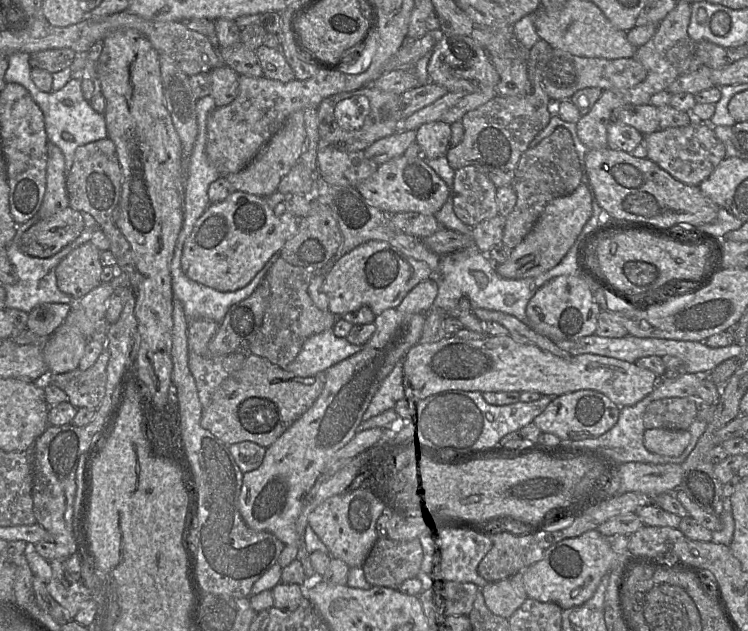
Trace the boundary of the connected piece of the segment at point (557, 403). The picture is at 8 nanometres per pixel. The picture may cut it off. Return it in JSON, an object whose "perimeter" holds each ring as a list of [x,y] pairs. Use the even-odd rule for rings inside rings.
{"perimeter":[[[578,390],[555,397],[532,422],[541,432],[556,435],[560,440],[583,440],[603,435],[617,423],[620,408],[595,390]]]}

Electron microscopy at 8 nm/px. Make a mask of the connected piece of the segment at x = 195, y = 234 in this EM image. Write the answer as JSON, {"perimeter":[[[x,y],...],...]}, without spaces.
{"perimeter":[[[235,190],[224,201],[210,204],[196,221],[182,250],[182,271],[191,280],[221,292],[242,289],[284,247],[286,241],[296,234],[298,226],[297,217],[288,212],[276,212],[265,197]]]}

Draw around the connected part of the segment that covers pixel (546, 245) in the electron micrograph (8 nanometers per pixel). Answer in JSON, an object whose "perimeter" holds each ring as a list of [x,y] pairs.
{"perimeter":[[[580,183],[571,194],[548,203],[529,234],[512,250],[509,259],[495,266],[496,272],[507,279],[534,278],[547,272],[563,259],[591,215],[589,190]]]}

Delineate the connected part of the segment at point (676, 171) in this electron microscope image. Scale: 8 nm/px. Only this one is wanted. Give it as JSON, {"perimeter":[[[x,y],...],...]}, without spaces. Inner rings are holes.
{"perimeter":[[[695,119],[687,126],[667,128],[644,135],[642,142],[646,147],[648,159],[676,180],[693,186],[699,186],[727,157],[725,146],[716,137],[710,123]]]}

